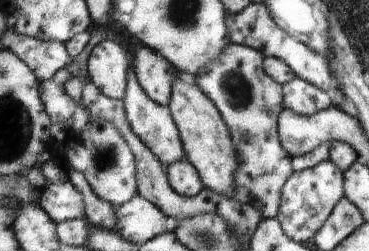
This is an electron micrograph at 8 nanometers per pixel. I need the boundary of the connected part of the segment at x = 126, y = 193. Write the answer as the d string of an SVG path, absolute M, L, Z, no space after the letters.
M53 79L39 83L41 99L51 120L53 141L62 142L68 164L81 172L89 181L93 191L115 208L129 202L138 194L136 177L136 158L125 138L110 121L94 121L86 114L81 102L73 102L66 94L64 86Z

